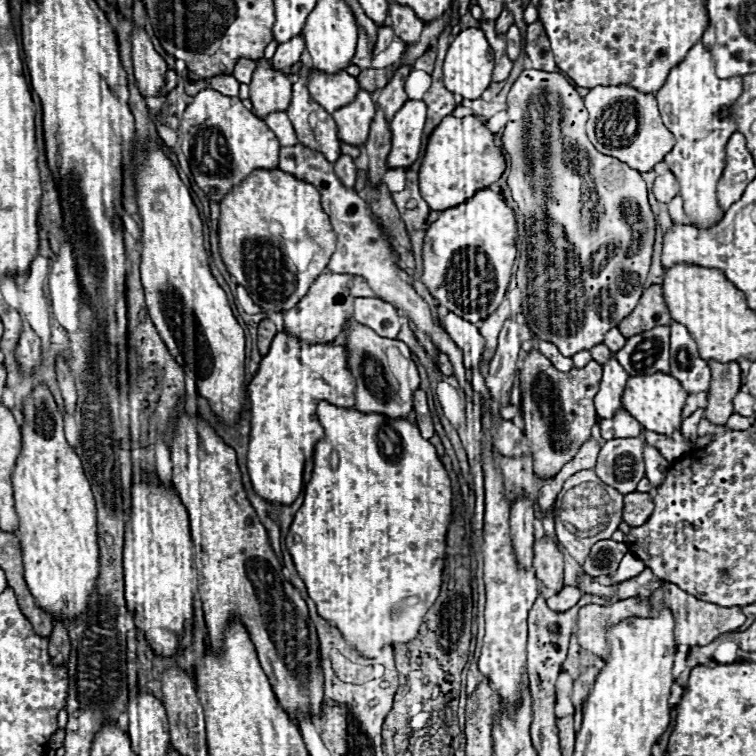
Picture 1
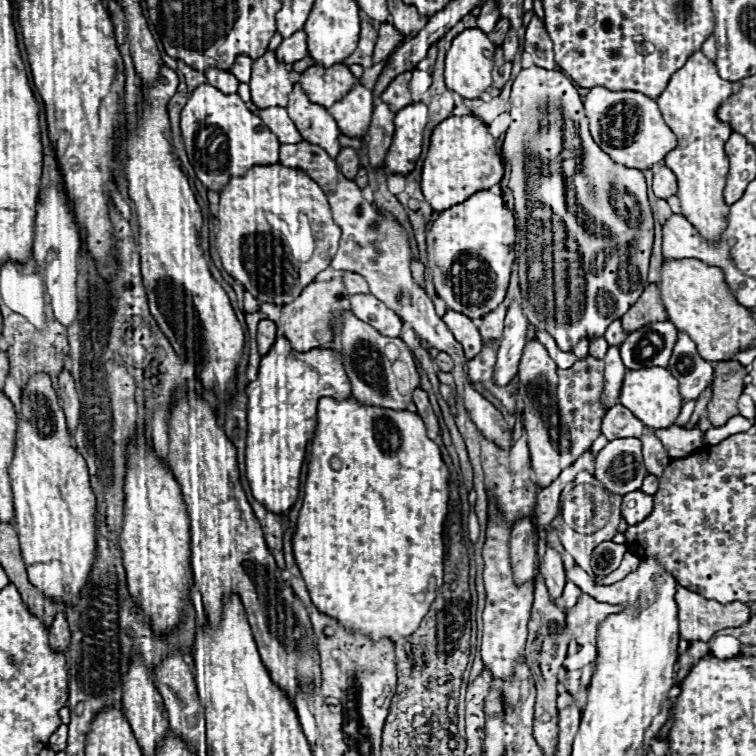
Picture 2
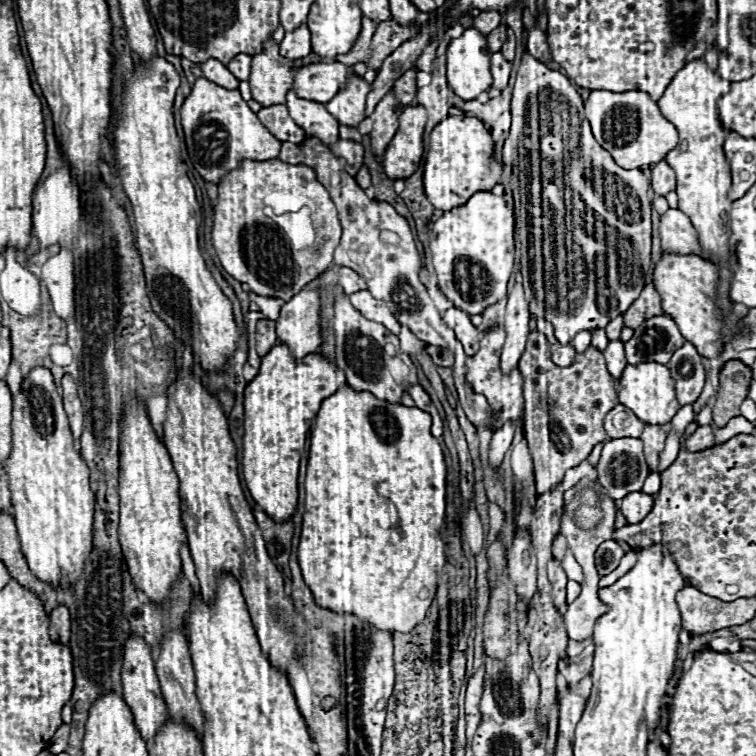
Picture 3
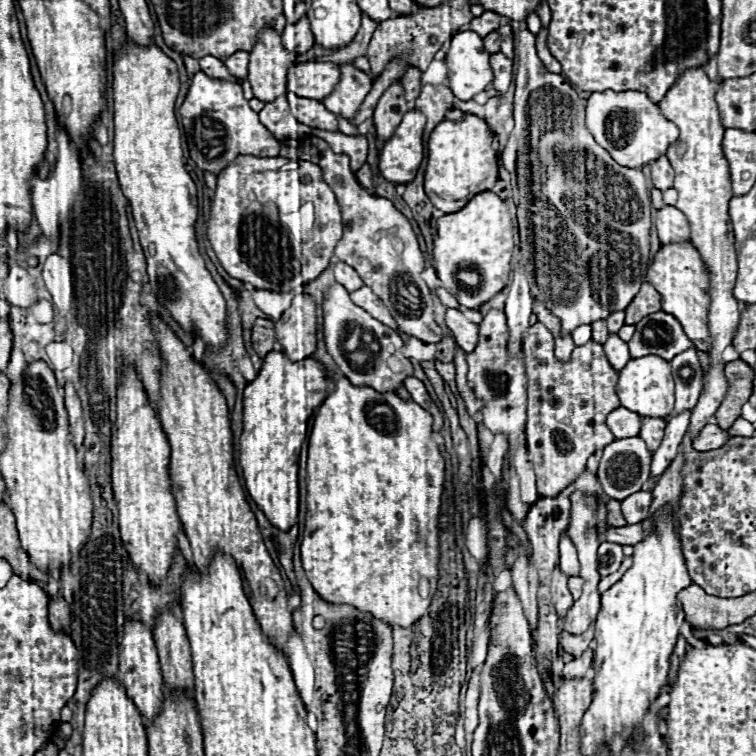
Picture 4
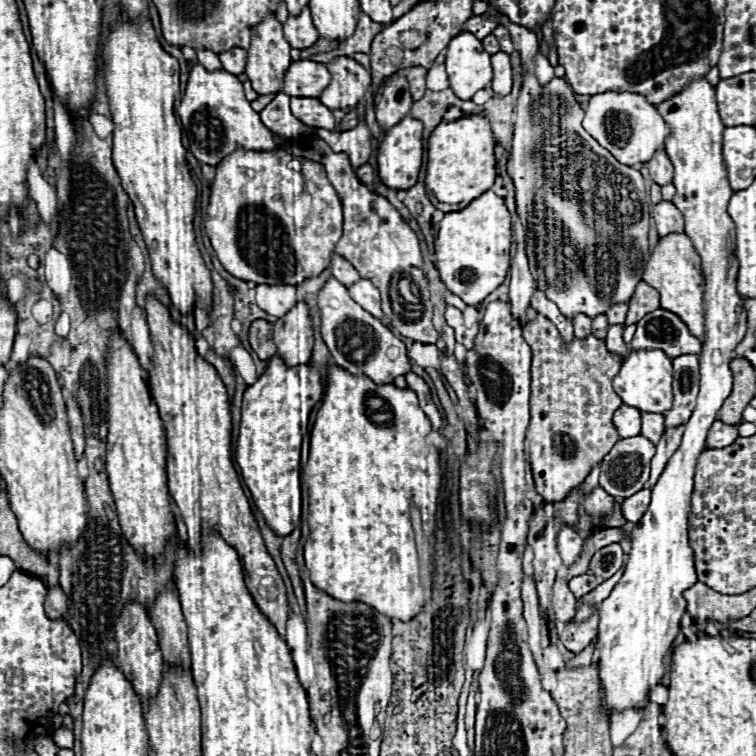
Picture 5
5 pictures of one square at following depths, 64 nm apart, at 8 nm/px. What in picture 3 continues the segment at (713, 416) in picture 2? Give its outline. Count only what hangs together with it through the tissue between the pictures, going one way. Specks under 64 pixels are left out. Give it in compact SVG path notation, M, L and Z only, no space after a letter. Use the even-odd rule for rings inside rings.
M730 360L720 370L720 386L716 392L716 400L712 408L712 424L726 426L726 422L734 416L740 416L740 404L748 394L752 372L740 360Z

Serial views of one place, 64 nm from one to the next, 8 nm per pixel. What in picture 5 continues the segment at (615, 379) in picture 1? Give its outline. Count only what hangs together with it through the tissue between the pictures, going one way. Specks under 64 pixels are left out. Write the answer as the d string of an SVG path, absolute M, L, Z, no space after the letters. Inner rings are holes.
M610 326L608 328L608 336L606 336L606 348L612 354L618 354L622 360L626 360L626 356L630 354L628 344L622 340L622 328L624 326Z

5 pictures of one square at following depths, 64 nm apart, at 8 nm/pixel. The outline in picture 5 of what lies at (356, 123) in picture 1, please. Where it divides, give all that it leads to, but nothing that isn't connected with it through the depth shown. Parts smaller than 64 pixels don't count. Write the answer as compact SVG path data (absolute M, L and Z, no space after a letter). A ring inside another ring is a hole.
M340 56L326 64L332 72L332 84L322 92L320 102L330 110L350 110L370 90L370 72L356 60Z

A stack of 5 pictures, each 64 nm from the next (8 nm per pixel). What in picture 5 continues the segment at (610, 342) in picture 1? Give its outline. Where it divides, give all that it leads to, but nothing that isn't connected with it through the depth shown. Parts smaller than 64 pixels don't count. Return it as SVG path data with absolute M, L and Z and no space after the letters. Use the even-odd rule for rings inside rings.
M614 304L614 306L610 306L610 310L606 312L608 324L610 324L610 326L614 326L614 324L624 324L626 312L628 312L628 304Z

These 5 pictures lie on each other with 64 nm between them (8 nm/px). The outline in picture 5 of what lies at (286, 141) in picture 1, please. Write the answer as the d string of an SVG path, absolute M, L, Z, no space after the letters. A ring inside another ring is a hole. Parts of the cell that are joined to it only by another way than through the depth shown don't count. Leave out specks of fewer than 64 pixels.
M276 94L276 98L260 112L262 122L266 128L270 128L274 134L284 138L294 138L302 134L302 122L292 116L290 112L290 98L286 94Z

